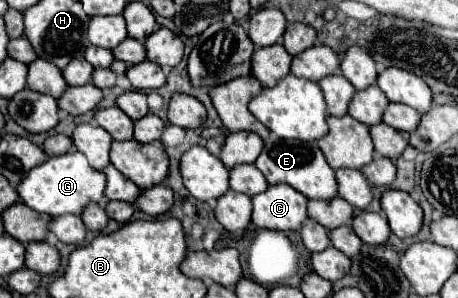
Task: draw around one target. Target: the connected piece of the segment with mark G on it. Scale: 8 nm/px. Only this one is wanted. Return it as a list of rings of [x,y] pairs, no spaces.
[[[73,151],[69,155],[49,157],[43,165],[35,167],[27,173],[27,179],[17,185],[17,193],[23,203],[39,213],[47,213],[51,217],[59,215],[81,215],[89,203],[105,203],[105,187],[107,177],[101,171],[89,167],[87,157],[81,151]]]

